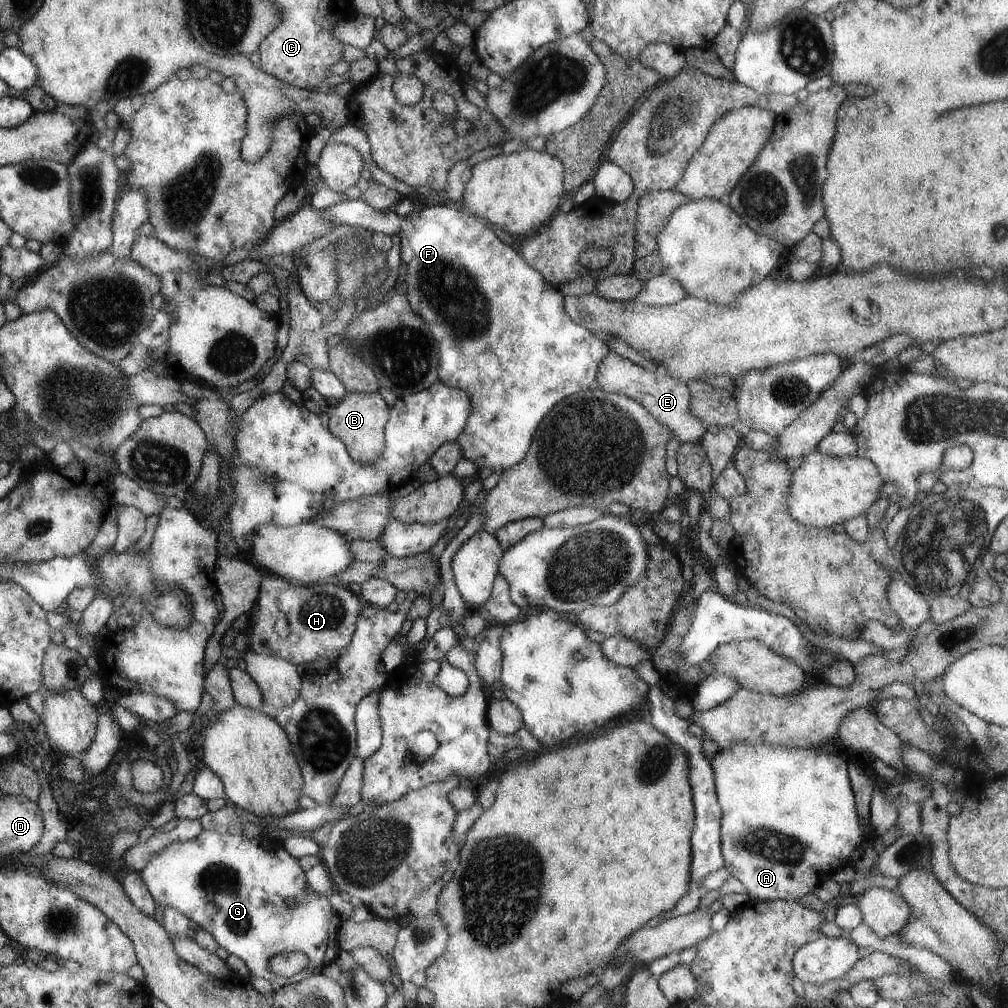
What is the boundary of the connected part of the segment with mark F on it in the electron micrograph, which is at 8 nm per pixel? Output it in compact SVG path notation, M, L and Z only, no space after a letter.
M346 198L342 202L335 202L327 208L318 210L319 217L329 225L336 226L351 226L361 229L366 229L370 233L380 232L387 236L397 234L401 243L401 262L407 266L407 279L405 280L405 294L410 305L410 310L417 314L427 326L427 331L431 334L434 342L437 344L438 380L444 384L449 384L451 387L462 389L470 398L471 411L467 418L467 423L463 426L463 431L455 440L459 446L459 451L462 456L473 462L475 467L480 470L483 467L490 468L495 473L511 469L515 464L518 464L529 450L531 438L535 428L539 422L555 407L559 400L570 396L571 394L588 390L592 387L595 381L598 365L601 360L608 354L606 342L599 336L587 331L583 326L574 324L563 309L564 297L551 284L548 284L533 268L530 268L522 257L511 246L506 246L495 236L495 234L486 226L485 222L475 218L467 212L455 209L452 204L438 204L423 208L417 217L399 218L391 210L384 212L372 210L367 204L364 204L360 199L349 201Z

